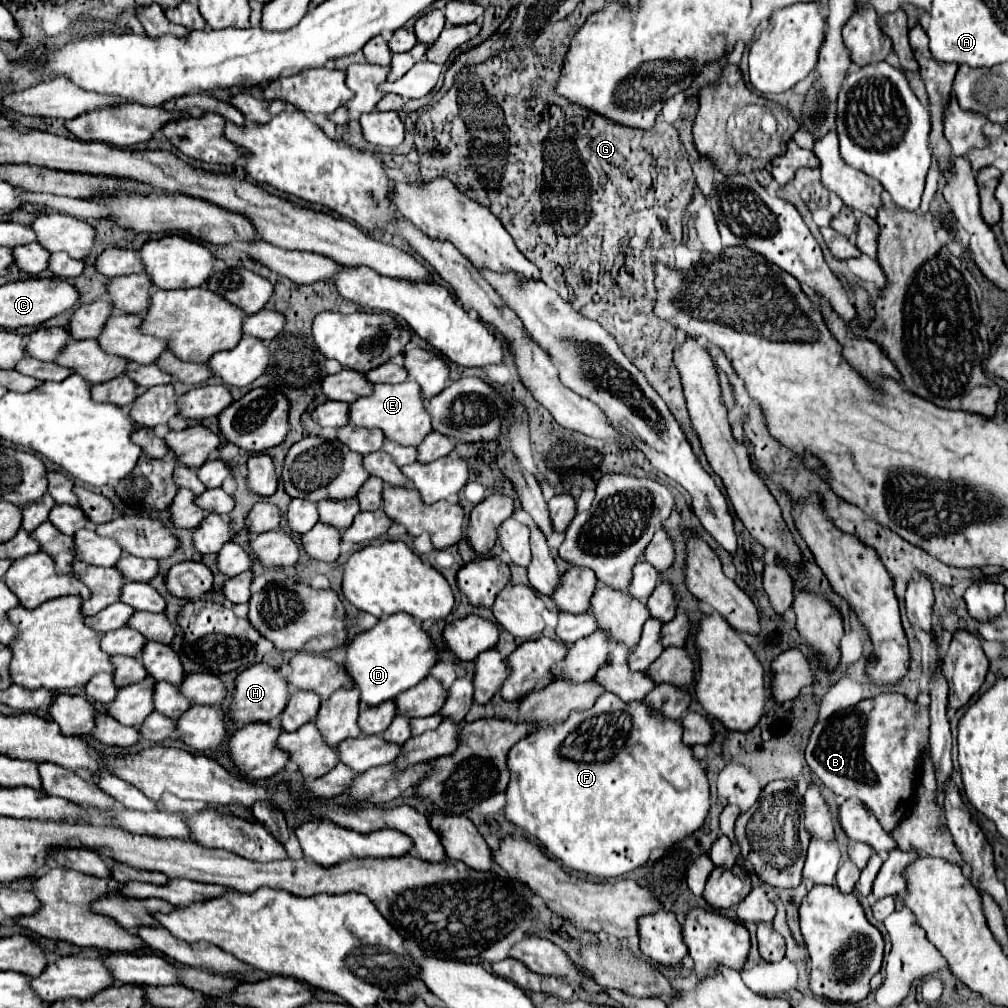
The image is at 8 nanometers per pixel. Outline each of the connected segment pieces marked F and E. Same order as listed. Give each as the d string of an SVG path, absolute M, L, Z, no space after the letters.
M603 692L603 696L599 696L599 700L595 700L595 704L589 710L573 712L559 726L541 728L535 734L529 734L527 738L519 740L511 748L511 752L507 754L507 768L509 768L511 780L505 790L505 796L507 796L507 802L503 808L505 818L509 822L513 822L515 826L523 828L531 838L535 838L545 848L545 852L551 858L559 860L563 866L577 870L577 872L585 872L585 874L599 878L599 880L619 878L627 872L635 870L637 866L643 866L655 848L669 848L675 842L681 842L687 834L693 834L705 822L705 816L709 812L709 782L707 782L705 770L701 768L699 760L695 760L691 748L681 742L681 732L683 732L683 728L679 722L667 720L665 716L649 710L643 702L623 704L623 700L619 700L619 696L615 696L611 692Z
M405 380L401 384L373 384L371 396L361 396L349 406L349 424L361 428L379 428L387 440L401 446L419 446L427 434L433 432L431 416L425 410L419 384Z

